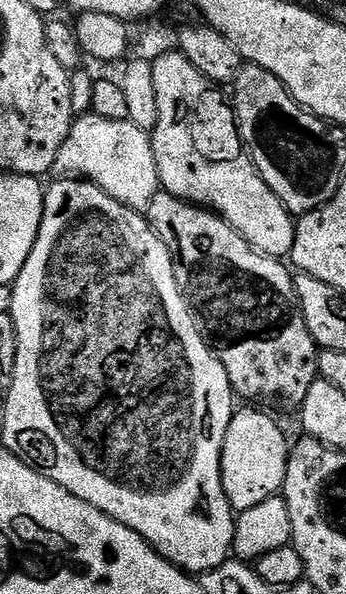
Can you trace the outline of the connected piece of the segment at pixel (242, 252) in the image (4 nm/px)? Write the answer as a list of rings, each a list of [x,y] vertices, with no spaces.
[[[166,192],[155,194],[153,200],[149,200],[149,204],[145,208],[145,217],[147,223],[153,228],[153,232],[169,248],[179,291],[183,293],[183,299],[186,300],[188,308],[190,308],[192,314],[195,315],[199,330],[202,332],[204,340],[207,341],[207,346],[217,356],[217,360],[221,360],[221,364],[225,368],[225,372],[231,381],[231,389],[235,391],[240,399],[275,397],[280,398],[283,402],[288,402],[291,406],[295,406],[294,408],[302,407],[305,396],[309,392],[309,388],[319,378],[320,347],[315,345],[313,336],[305,324],[305,316],[303,315],[301,304],[299,303],[292,271],[288,269],[280,259],[270,258],[268,254],[263,254],[259,250],[254,250],[254,248],[252,248],[224,218],[219,217],[218,214],[205,210],[201,206],[193,206],[189,202],[182,202],[182,200],[172,194]]]

